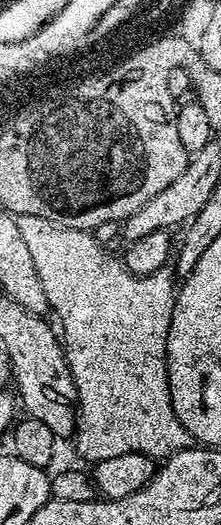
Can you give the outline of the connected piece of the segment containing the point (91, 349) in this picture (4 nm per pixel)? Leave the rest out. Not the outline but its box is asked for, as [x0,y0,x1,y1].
[16,215,193,465]

